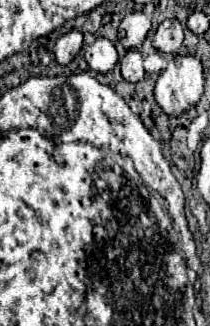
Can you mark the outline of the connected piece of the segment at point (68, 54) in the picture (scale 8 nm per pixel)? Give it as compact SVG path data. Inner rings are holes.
M71 31L71 33L63 35L55 43L55 61L59 65L67 65L79 53L81 43L83 43L83 33L81 31Z

